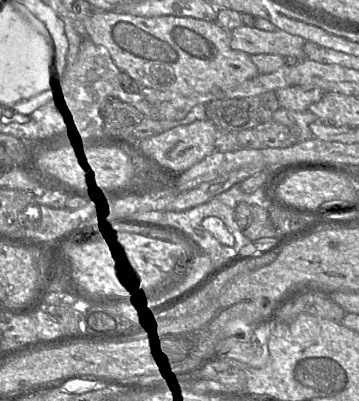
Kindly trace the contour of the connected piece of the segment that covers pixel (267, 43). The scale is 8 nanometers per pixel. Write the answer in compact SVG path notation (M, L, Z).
M241 25L230 31L230 47L249 56L274 54L302 60L305 58L303 52L305 43L303 38L279 29L269 32Z

